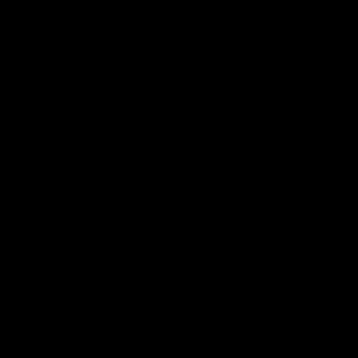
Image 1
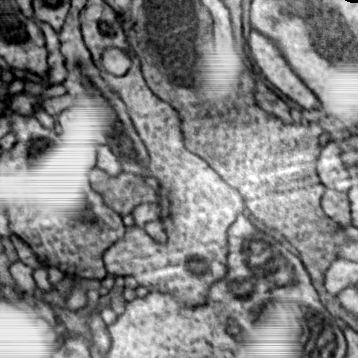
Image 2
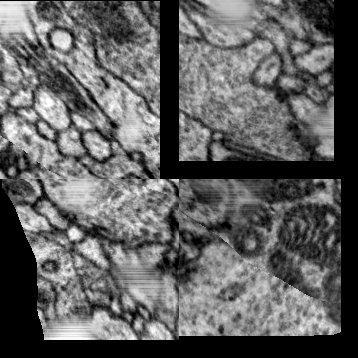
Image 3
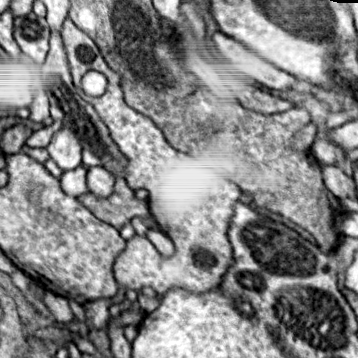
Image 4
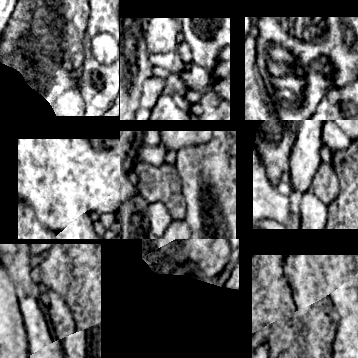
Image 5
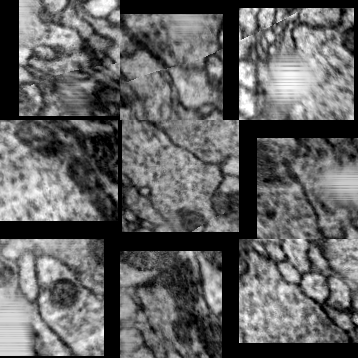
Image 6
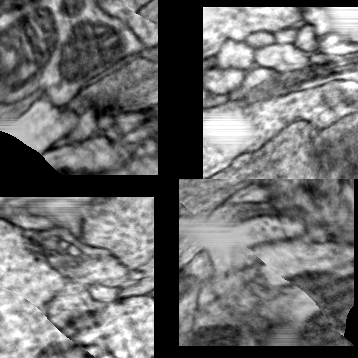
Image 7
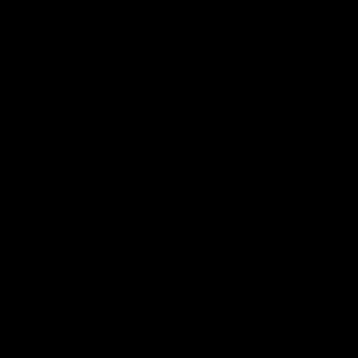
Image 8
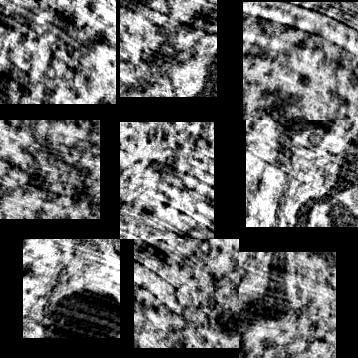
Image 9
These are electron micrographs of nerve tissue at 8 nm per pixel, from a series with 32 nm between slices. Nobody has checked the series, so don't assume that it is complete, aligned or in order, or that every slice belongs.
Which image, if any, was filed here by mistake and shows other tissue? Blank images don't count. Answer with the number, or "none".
9

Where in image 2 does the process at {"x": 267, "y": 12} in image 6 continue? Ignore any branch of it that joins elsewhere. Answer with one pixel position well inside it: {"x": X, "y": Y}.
{"x": 156, "y": 231}

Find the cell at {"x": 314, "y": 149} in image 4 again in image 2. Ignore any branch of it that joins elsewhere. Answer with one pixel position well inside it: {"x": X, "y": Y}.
{"x": 333, "y": 174}

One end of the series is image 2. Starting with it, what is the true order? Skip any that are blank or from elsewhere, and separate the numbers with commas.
2, 5, 4, 3, 7, 6

